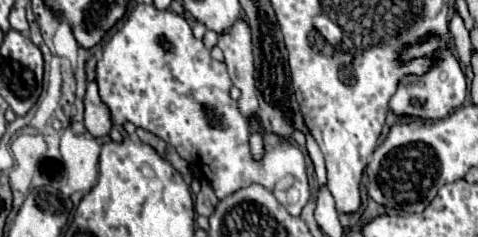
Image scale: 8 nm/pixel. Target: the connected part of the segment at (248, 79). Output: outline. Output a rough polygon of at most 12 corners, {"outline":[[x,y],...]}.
{"outline":[[238,18],[218,46],[244,116],[258,110],[250,26]]}

